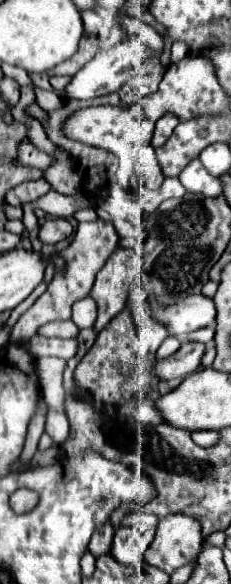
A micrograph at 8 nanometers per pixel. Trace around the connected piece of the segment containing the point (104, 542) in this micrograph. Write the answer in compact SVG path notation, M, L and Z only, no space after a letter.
M112 524L102 526L102 528L92 536L92 540L90 540L90 544L88 544L88 550L92 552L92 556L94 556L94 558L100 558L100 556L104 556L104 554L110 554L110 550L112 550L112 538L114 538L114 528L112 528Z

